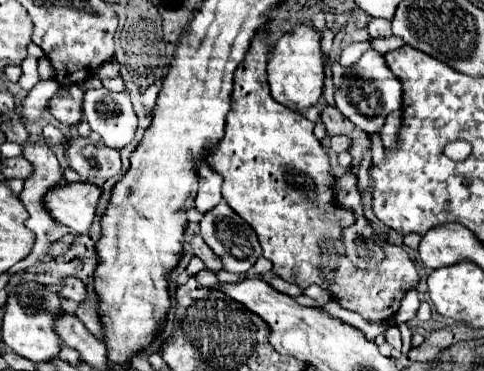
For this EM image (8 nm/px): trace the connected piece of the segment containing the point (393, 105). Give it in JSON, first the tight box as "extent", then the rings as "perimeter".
{"extent":[334,49,402,133],"perimeter":[[[370,49],[366,51],[356,65],[344,69],[344,81],[340,89],[334,93],[338,111],[350,119],[356,127],[360,127],[364,133],[378,133],[384,125],[384,119],[402,107],[402,83],[398,77],[390,71],[386,65],[384,55]]]}

